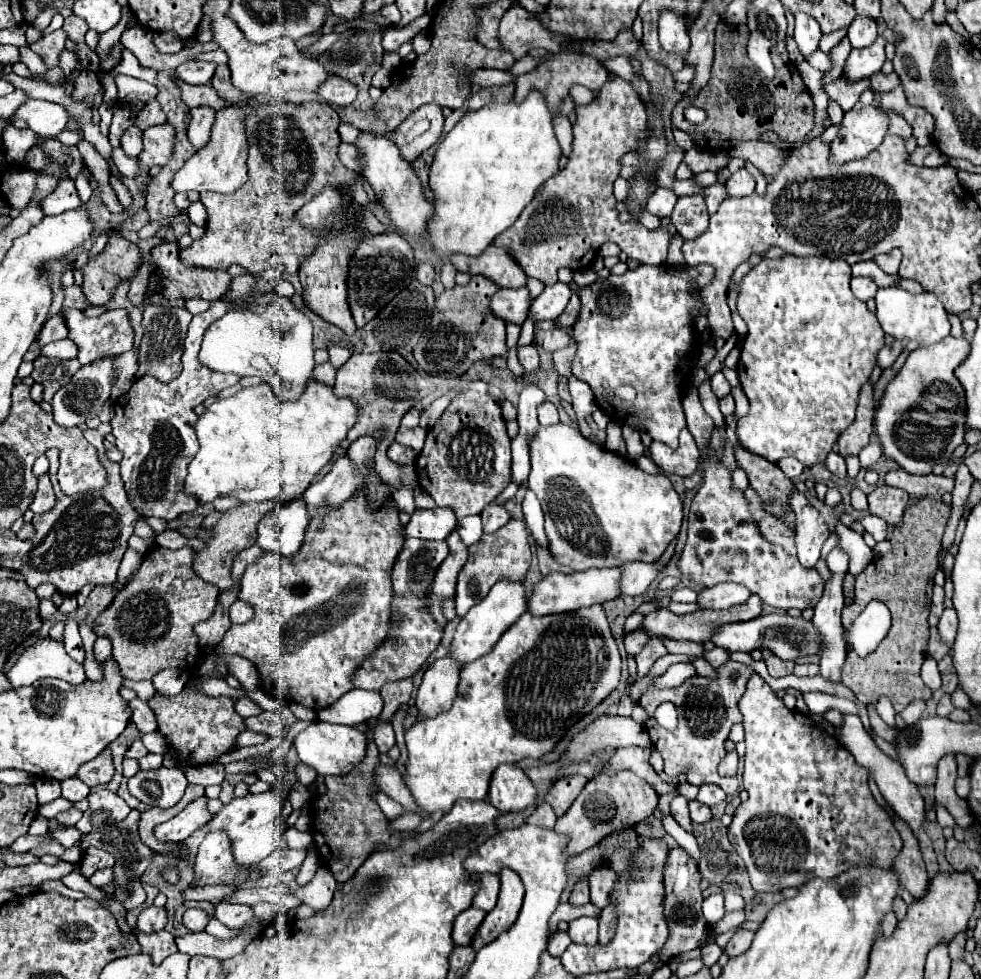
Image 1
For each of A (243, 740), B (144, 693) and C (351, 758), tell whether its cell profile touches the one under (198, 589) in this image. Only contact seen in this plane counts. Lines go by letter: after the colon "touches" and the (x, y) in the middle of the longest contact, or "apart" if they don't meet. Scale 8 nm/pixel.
A: apart
B: touches (135, 680)
C: apart

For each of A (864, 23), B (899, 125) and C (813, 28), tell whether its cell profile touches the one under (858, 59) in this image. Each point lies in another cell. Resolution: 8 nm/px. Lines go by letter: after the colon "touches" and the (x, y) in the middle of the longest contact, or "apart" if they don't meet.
A: touches (865, 46)
B: apart
C: apart

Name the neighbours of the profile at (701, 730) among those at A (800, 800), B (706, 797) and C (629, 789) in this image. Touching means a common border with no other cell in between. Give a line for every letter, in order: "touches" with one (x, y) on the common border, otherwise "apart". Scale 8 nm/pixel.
A: touches (741, 696)
B: touches (718, 786)
C: apart

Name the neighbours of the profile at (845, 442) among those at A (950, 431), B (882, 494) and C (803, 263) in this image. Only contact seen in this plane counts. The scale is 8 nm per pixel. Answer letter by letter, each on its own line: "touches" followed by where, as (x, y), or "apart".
A: touches (872, 421)
B: apart
C: touches (855, 410)

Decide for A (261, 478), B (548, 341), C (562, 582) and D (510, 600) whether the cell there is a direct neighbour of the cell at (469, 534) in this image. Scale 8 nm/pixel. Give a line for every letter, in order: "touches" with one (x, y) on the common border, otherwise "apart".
A: apart
B: apart
C: apart
D: apart

